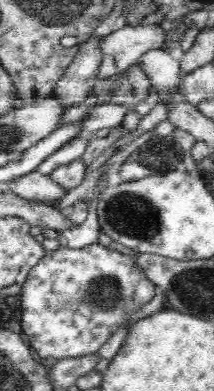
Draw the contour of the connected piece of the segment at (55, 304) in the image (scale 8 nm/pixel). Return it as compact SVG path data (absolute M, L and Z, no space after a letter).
M99 243L79 250L61 247L55 252L47 252L46 257L29 271L21 287L17 304L23 320L21 334L42 359L61 360L95 354L130 316L155 298L155 286L133 258Z

